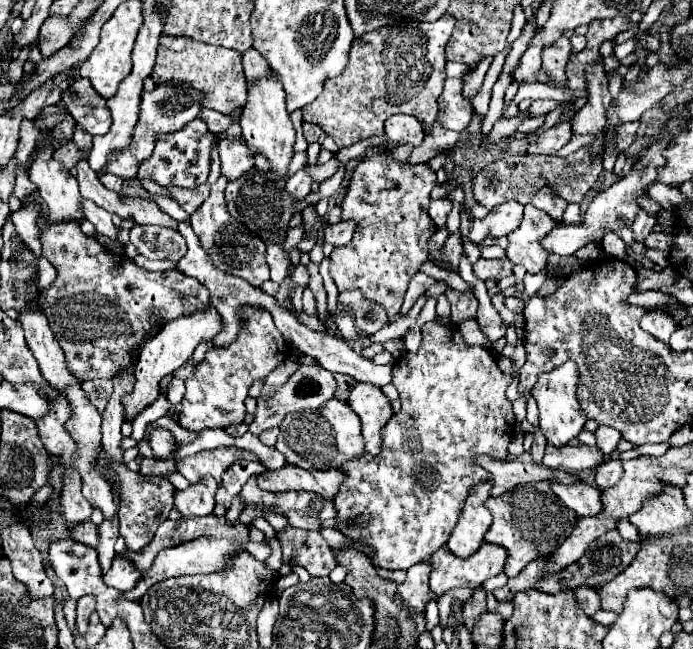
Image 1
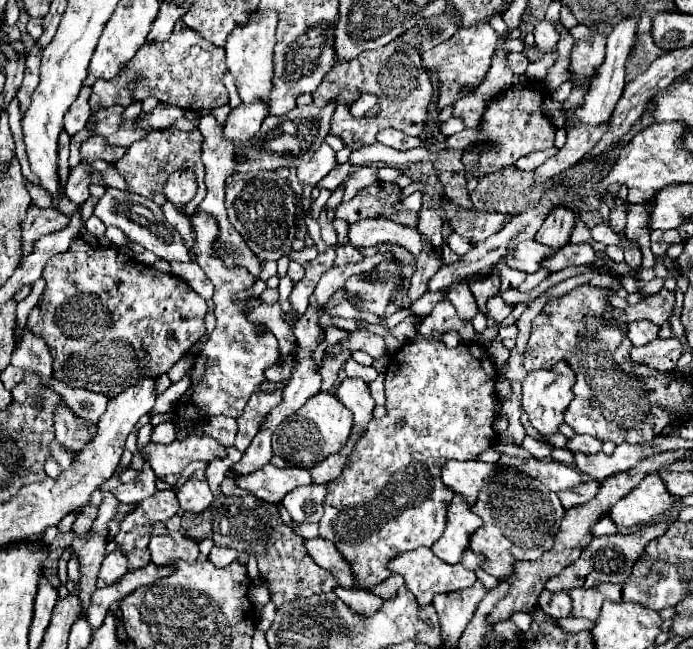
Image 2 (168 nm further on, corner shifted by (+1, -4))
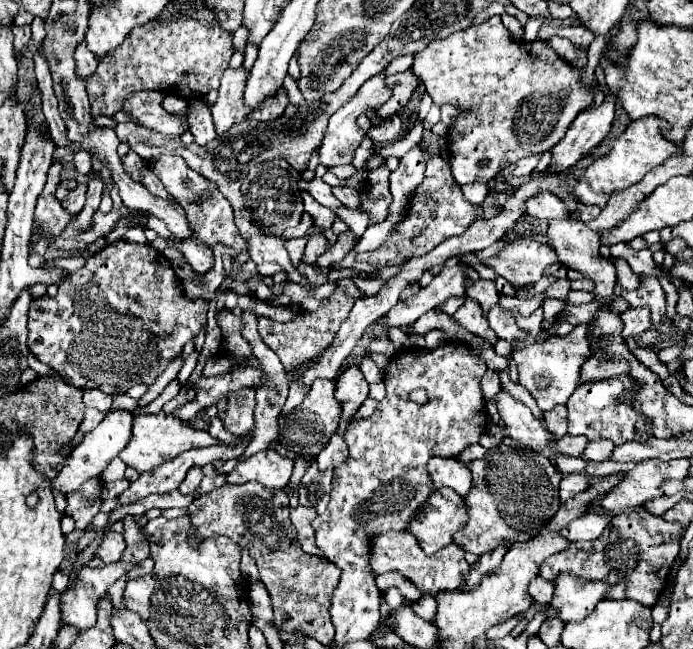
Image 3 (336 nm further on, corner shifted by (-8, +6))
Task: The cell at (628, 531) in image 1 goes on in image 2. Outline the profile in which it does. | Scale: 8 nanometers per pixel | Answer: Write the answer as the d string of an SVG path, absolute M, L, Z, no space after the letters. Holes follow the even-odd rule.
M608 516L602 518L602 520L598 520L598 522L594 524L594 528L592 528L592 536L594 536L594 538L598 538L598 536L602 536L602 534L616 534L616 532L618 532L618 530L616 530L614 522L608 520Z

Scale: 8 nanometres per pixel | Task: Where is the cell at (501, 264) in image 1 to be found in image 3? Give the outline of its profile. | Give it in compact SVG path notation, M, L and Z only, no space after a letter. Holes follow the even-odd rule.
M475 280L469 288L467 288L467 296L475 298L481 306L483 312L487 314L495 304L499 304L499 290L495 288L495 280Z

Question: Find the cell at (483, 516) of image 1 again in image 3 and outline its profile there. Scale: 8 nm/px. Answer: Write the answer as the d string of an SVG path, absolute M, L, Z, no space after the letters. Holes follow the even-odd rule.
M441 488L431 496L431 502L427 502L427 510L411 522L411 530L417 538L427 556L437 554L445 546L453 542L455 532L461 532L467 524L467 506L465 500L455 494L455 490Z

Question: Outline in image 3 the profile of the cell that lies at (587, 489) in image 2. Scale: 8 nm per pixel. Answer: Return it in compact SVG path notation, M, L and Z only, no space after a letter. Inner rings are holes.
M565 474L561 480L561 500L567 502L577 492L583 492L589 488L589 480L585 474Z

